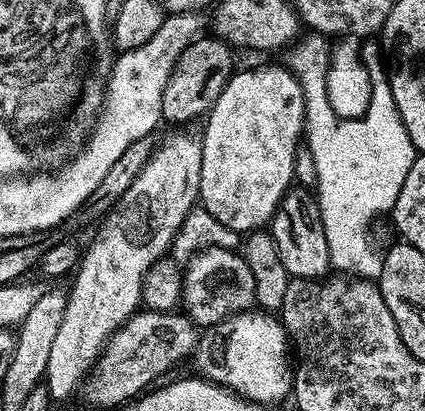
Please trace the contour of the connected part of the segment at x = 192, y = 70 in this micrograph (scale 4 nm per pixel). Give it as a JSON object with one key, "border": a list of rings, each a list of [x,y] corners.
{"border":[[[211,34],[196,38],[181,52],[163,92],[161,117],[166,123],[181,124],[208,113],[235,70],[232,52],[227,41]]]}

